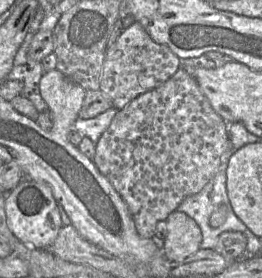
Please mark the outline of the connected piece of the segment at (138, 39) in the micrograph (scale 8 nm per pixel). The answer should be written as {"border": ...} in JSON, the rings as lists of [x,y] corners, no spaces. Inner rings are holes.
{"border":[[[134,22],[106,50],[99,89],[110,98],[113,108],[122,110],[138,96],[166,82],[180,67],[180,58],[170,48],[153,41],[143,26]]]}

